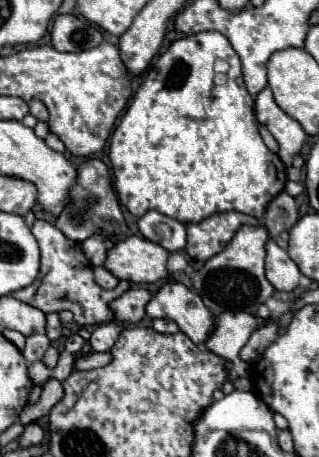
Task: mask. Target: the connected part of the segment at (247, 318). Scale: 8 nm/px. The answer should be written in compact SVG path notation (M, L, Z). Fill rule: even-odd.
M222 312L216 318L216 330L206 340L206 348L232 362L233 366L228 375L231 382L248 375L249 364L240 360L240 348L248 342L250 334L266 322L268 320L252 316L248 312Z

